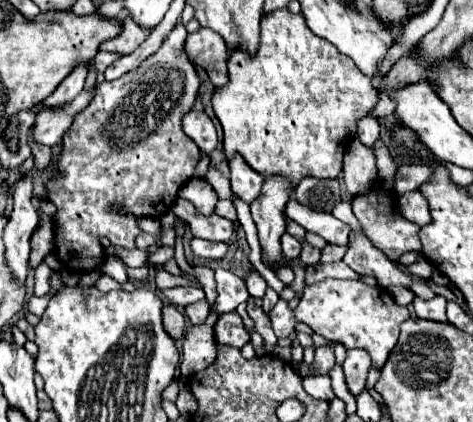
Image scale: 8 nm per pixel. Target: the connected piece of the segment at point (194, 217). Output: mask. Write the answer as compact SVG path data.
M177 198L175 204L171 206L171 212L189 226L189 230L195 238L203 238L209 242L229 242L229 238L233 234L233 222L229 222L227 218L221 218L217 214L203 216L195 210L195 206L189 200Z

